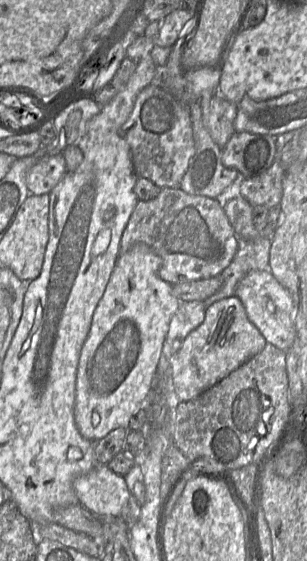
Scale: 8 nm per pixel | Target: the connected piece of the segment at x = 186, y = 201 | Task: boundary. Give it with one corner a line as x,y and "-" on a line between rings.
178,187
162,188
157,197
136,204
121,237
120,254
137,243
146,244
161,257
159,276
170,284
220,276
236,255
242,239
226,217
224,205
217,198
191,195

